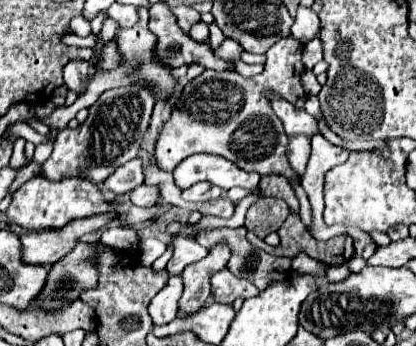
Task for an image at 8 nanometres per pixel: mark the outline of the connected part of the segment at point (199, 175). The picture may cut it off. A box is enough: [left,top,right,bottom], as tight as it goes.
[173,154,259,192]

